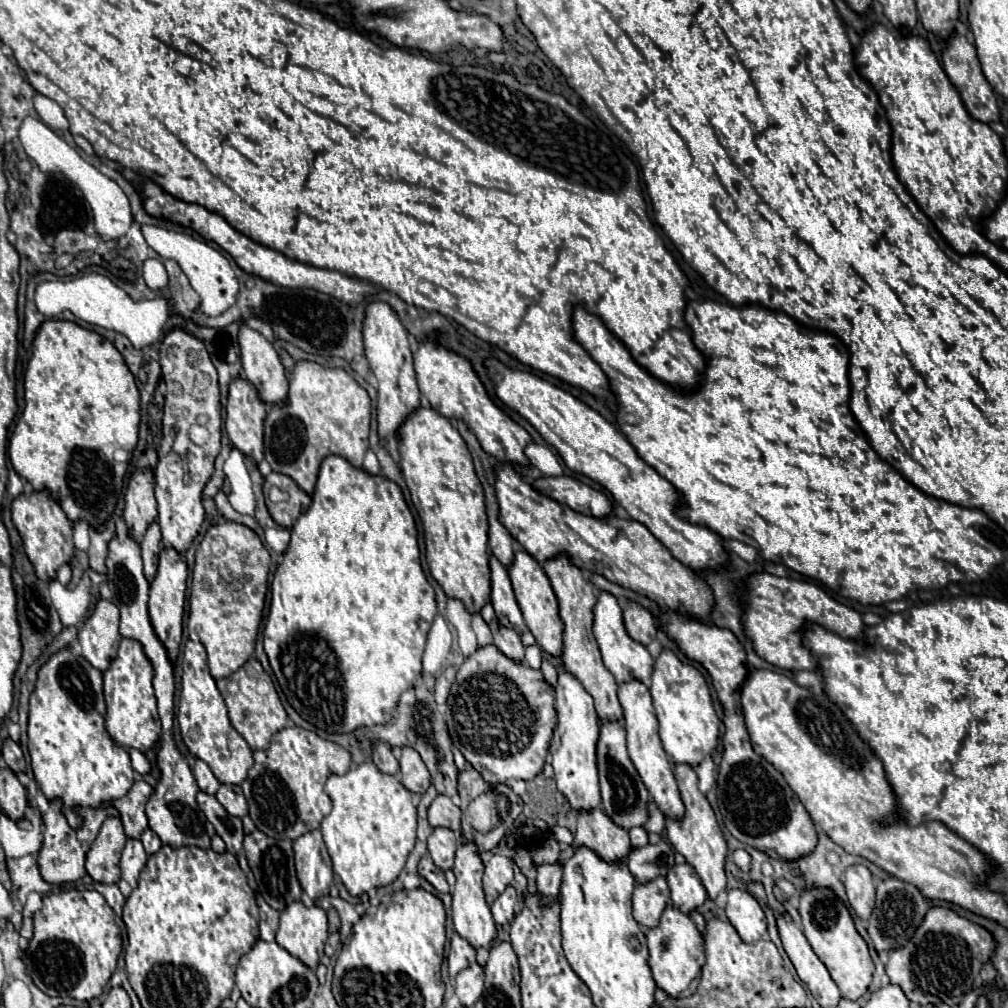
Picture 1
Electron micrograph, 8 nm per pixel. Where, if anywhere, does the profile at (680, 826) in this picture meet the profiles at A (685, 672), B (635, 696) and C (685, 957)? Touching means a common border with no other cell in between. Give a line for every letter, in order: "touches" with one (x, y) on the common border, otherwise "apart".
A: touches (684, 762)
B: touches (678, 792)
C: apart

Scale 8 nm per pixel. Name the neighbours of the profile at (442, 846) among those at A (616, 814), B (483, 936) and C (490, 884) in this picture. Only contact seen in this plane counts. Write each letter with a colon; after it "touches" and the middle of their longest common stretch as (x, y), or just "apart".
A: apart
B: touches (454, 855)
C: apart

